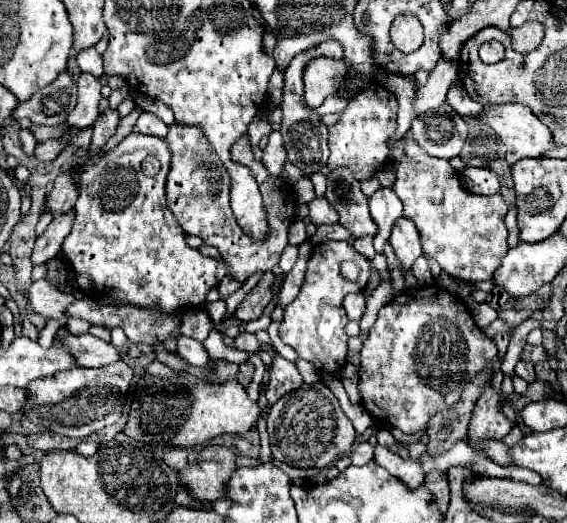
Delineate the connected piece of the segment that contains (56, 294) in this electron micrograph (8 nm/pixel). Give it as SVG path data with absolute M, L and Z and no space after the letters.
M49 279L33 281L29 285L27 297L29 297L29 303L35 309L35 313L39 313L45 319L61 317L63 311L65 311L65 307L75 301L75 297L71 293L69 295L61 293L55 285L49 283Z

